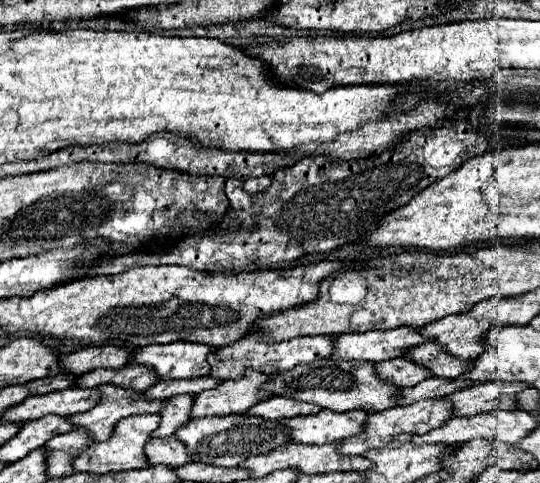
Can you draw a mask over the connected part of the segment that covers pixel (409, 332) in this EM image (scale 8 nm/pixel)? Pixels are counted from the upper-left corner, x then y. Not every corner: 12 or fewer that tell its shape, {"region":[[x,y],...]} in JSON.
{"region":[[414,326],[336,336],[334,360],[382,362],[428,342]]}

